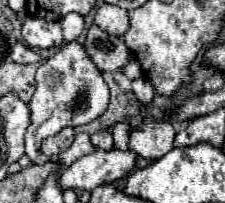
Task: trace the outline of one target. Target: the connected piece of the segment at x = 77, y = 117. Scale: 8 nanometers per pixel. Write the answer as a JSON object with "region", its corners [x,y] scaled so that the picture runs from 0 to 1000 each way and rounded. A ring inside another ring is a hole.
{"region":[[[338,197],[293,207],[240,276],[196,296],[169,325],[151,384],[160,384],[160,453],[133,493],[142,611],[116,640],[116,768],[151,808],[196,808],[222,778],[187,759],[178,700],[213,670],[258,660],[276,631],[364,621],[427,591],[480,532],[489,443],[453,384],[453,355],[427,335],[400,266],[382,256],[382,227]]]}

